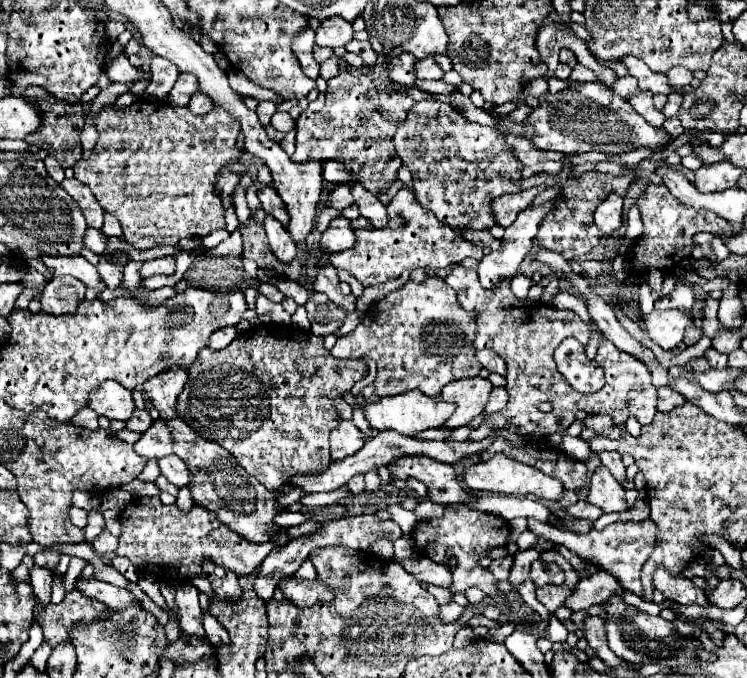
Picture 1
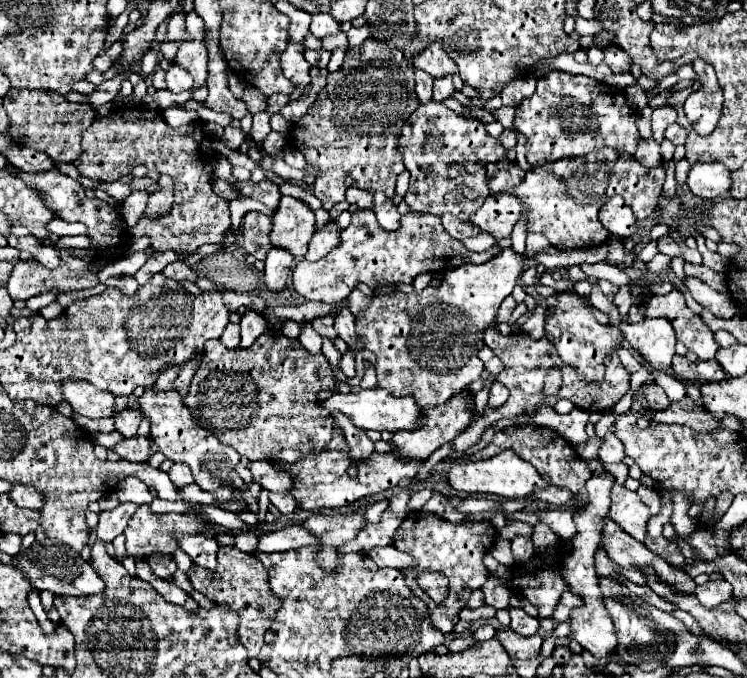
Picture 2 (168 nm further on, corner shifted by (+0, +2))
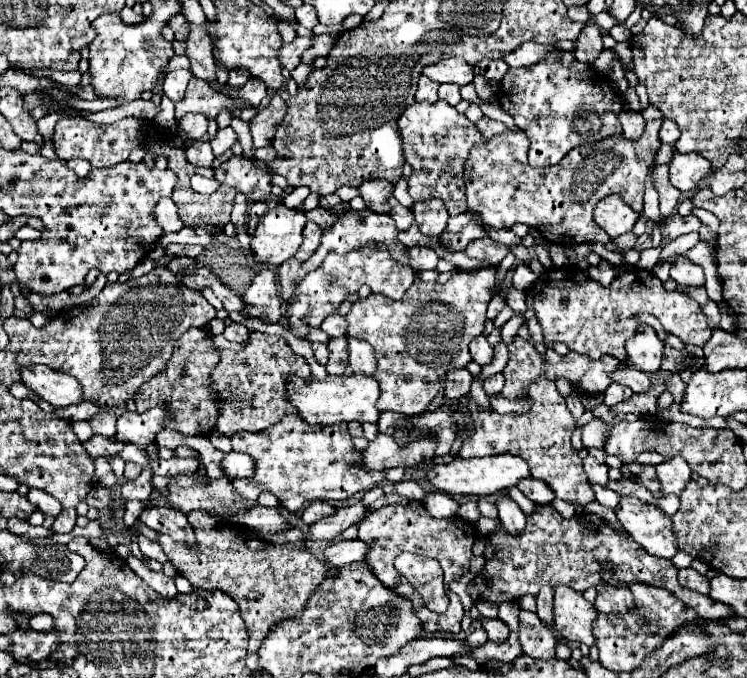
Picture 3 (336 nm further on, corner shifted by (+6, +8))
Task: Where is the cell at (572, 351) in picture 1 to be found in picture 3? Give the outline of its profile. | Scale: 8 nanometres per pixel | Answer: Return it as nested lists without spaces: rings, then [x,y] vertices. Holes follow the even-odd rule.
[[[574,265],[564,269],[552,267],[544,271],[538,281],[528,289],[526,299],[534,305],[538,323],[546,339],[562,341],[568,345],[570,351],[588,355],[590,359],[600,359],[602,355],[614,355],[618,359],[624,359],[626,339],[642,329],[640,323],[632,321],[632,315],[636,313],[654,315],[662,323],[666,333],[680,337],[684,343],[702,347],[712,335],[702,307],[692,297],[678,289],[666,291],[656,275],[642,269],[622,273],[608,287],[602,287]]]

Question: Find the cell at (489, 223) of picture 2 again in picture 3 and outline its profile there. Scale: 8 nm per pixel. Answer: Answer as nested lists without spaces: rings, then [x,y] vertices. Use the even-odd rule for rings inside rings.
[[[464,211],[462,215],[448,219],[448,227],[442,233],[440,243],[452,251],[462,251],[470,241],[480,237],[488,237],[482,217],[474,215],[474,211]]]

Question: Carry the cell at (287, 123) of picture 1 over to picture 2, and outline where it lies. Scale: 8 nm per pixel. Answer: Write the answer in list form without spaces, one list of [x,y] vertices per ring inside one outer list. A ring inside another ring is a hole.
[[[271,131],[263,141],[263,148],[268,154],[275,154],[284,150],[285,139],[281,133]]]

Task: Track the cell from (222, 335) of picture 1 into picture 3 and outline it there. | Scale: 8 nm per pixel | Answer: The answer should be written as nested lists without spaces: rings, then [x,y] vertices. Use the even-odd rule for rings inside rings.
[[[228,323],[222,335],[224,335],[228,341],[236,341],[236,343],[242,343],[242,341],[246,341],[248,329],[246,329],[244,325],[240,325],[240,323]]]

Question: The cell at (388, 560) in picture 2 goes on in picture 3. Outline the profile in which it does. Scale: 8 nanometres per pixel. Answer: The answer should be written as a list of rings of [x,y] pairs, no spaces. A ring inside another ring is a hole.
[[[360,539],[336,541],[330,547],[326,547],[324,557],[332,569],[340,569],[340,567],[350,565],[354,561],[362,561],[368,555],[368,551],[370,551],[370,547],[366,547],[366,543]]]

